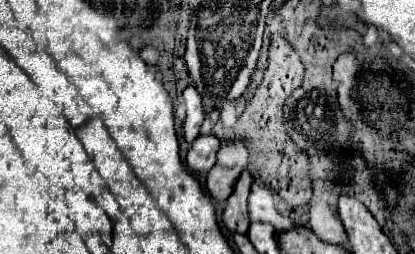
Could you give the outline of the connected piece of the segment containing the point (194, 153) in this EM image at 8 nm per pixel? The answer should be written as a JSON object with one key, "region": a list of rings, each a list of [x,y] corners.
{"region":[[[200,135],[186,155],[186,165],[196,173],[210,171],[210,167],[216,165],[216,153],[220,147],[222,143],[216,135]]]}

